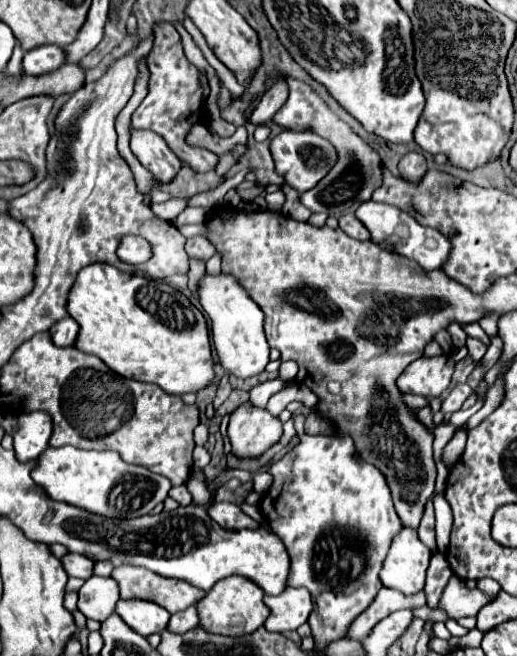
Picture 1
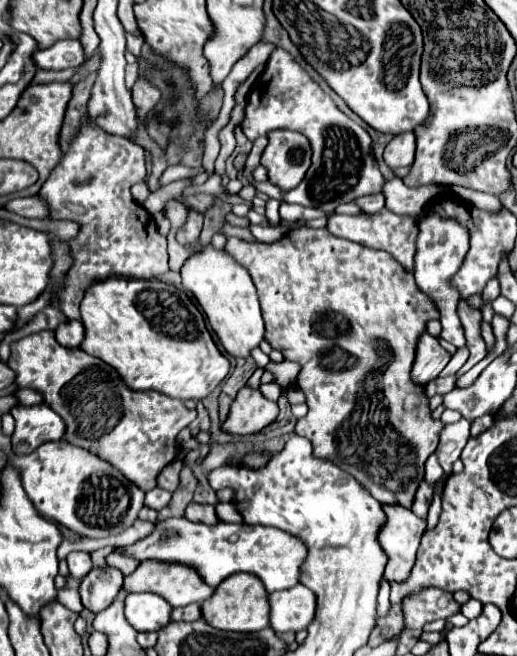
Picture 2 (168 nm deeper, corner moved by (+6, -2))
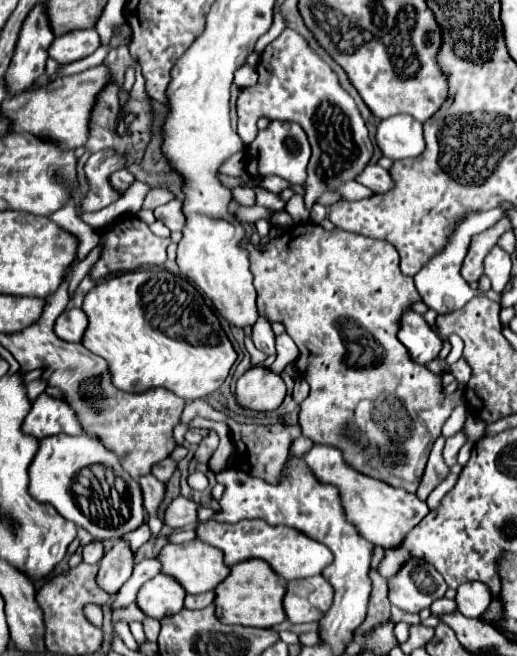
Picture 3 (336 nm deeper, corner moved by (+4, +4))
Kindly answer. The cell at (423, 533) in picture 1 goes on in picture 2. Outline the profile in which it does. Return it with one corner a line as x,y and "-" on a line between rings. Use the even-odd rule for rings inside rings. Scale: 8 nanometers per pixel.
423,481
417,489
417,495
415,495
415,501
413,501
413,513
417,513
419,517
427,517
427,509
429,509
429,503
431,503
431,497
433,497
433,487

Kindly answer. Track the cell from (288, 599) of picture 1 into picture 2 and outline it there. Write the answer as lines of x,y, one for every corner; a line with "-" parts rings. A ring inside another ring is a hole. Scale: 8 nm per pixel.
295,585
287,591
275,591
269,595
271,603
271,627
275,633
301,631
315,617
315,595
305,585

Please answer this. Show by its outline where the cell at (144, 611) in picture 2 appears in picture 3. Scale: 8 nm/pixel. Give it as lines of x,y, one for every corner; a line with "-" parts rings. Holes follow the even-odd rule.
159,573
155,579
149,579
137,593
139,609
153,619
163,619
175,615
183,609
185,591
175,579

